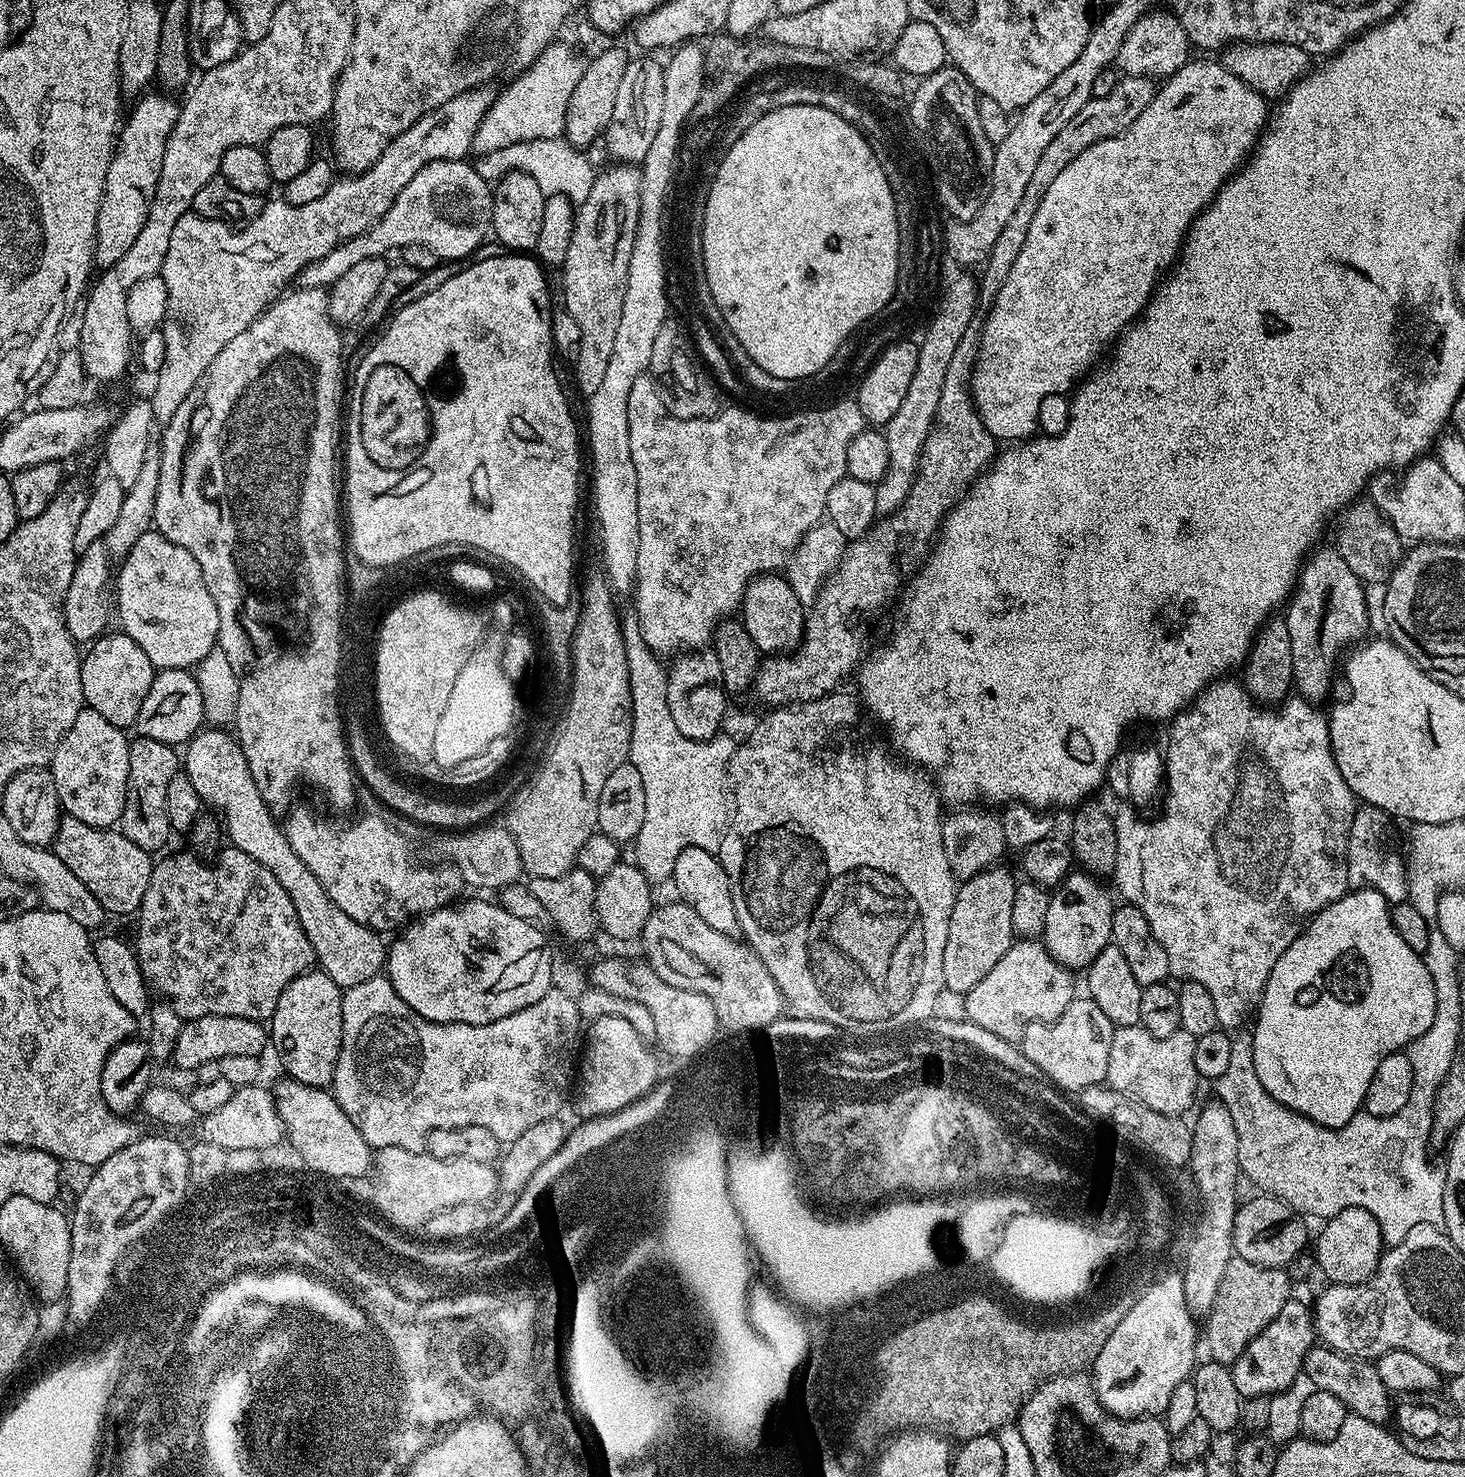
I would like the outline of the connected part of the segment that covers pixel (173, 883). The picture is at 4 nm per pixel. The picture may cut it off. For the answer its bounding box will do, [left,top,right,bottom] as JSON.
[134,846,316,1022]

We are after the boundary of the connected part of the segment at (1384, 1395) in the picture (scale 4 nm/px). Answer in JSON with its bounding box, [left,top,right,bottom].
[1302,1344,1392,1424]

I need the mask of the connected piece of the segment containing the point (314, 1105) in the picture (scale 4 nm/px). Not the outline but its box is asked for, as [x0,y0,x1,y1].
[274,1078,374,1176]

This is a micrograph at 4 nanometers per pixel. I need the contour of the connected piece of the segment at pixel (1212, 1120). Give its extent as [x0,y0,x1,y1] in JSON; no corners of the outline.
[1183,1100,1241,1320]

